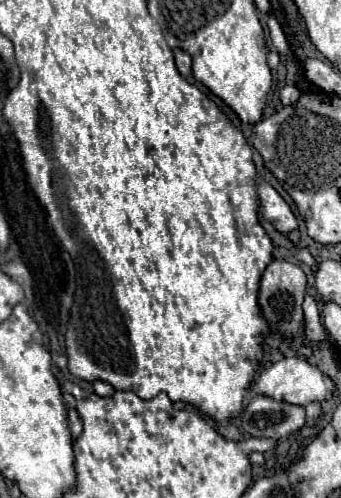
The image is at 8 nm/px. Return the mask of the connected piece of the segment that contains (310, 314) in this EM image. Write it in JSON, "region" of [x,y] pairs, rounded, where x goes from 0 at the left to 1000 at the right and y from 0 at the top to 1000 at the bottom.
{"region":[[[900,590],[889,606],[889,627],[894,627],[894,671],[900,683],[912,683],[918,691],[941,687],[953,679],[953,667],[935,651],[935,618],[924,614],[924,602]]]}

